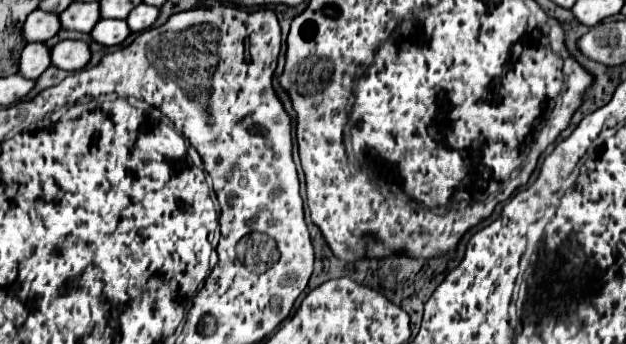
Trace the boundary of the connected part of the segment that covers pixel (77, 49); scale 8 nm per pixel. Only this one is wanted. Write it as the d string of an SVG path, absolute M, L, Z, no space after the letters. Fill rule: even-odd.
M59 41L55 47L51 47L51 65L65 71L83 69L89 59L91 51L85 41Z

